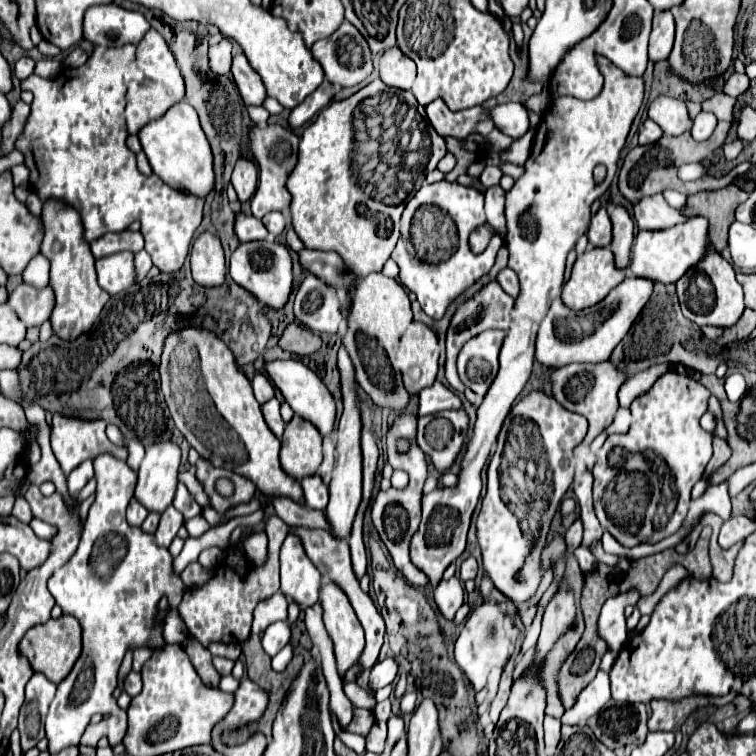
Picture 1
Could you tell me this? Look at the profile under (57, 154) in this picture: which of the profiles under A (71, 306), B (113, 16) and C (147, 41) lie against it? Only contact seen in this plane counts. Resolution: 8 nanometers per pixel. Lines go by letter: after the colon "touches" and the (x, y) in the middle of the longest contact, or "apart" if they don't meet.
A: touches (73, 208)
B: touches (114, 47)
C: touches (124, 110)

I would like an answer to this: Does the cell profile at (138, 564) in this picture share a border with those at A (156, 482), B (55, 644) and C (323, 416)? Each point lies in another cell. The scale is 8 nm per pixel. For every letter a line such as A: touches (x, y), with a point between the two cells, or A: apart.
A: touches (135, 484)
B: touches (80, 641)
C: apart

